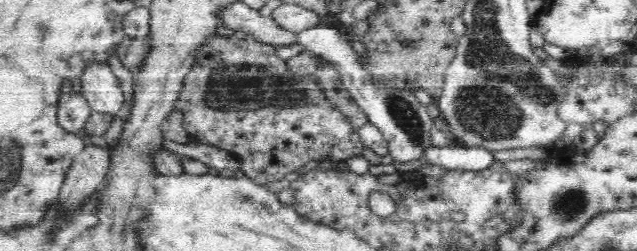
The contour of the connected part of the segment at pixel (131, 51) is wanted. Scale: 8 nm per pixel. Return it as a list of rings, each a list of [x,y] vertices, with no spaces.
[[[151,34],[142,38],[125,36],[117,44],[115,54],[121,60],[123,67],[132,73],[135,79],[135,76],[141,76],[144,73],[143,65],[147,63],[153,49],[155,49],[155,42]]]

